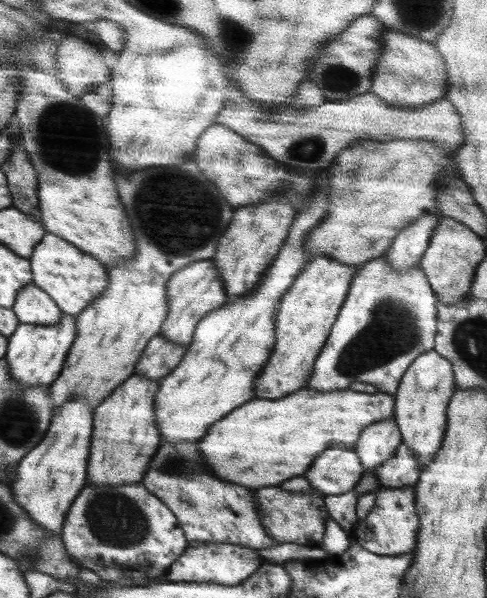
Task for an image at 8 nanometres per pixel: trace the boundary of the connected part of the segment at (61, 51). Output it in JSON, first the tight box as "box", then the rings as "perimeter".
{"box":[54,37,112,96],"perimeter":[[[62,37],[58,39],[56,50],[56,73],[54,75],[64,83],[64,89],[75,96],[93,91],[98,84],[111,80],[112,65],[106,63],[98,49],[84,39],[78,37]]]}

